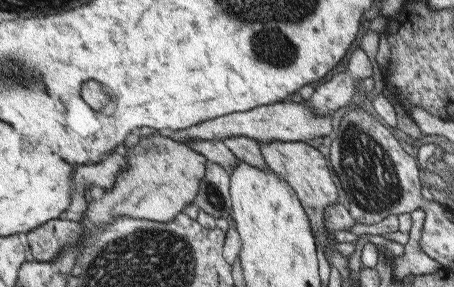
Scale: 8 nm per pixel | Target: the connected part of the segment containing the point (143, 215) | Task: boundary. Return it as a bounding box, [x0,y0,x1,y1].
[85,131,207,226]

